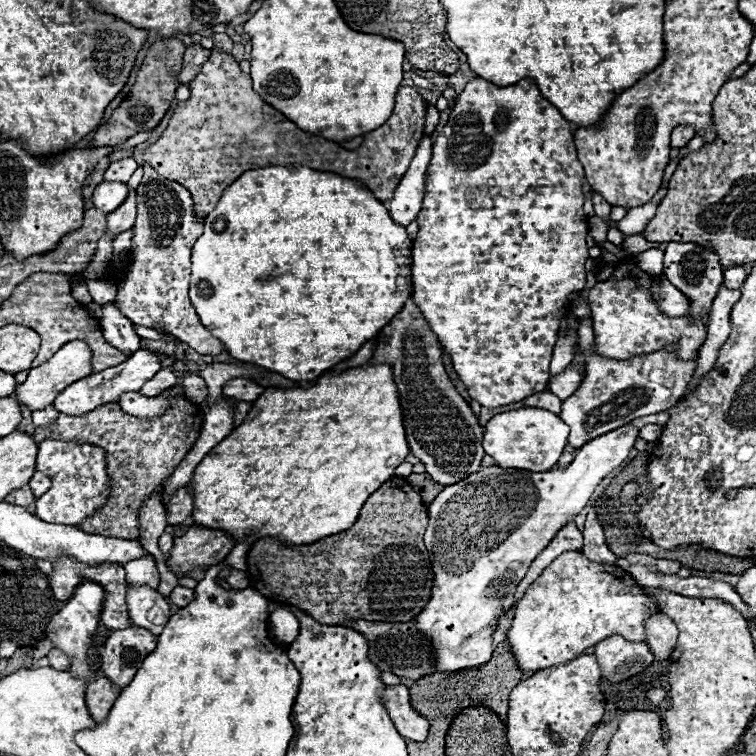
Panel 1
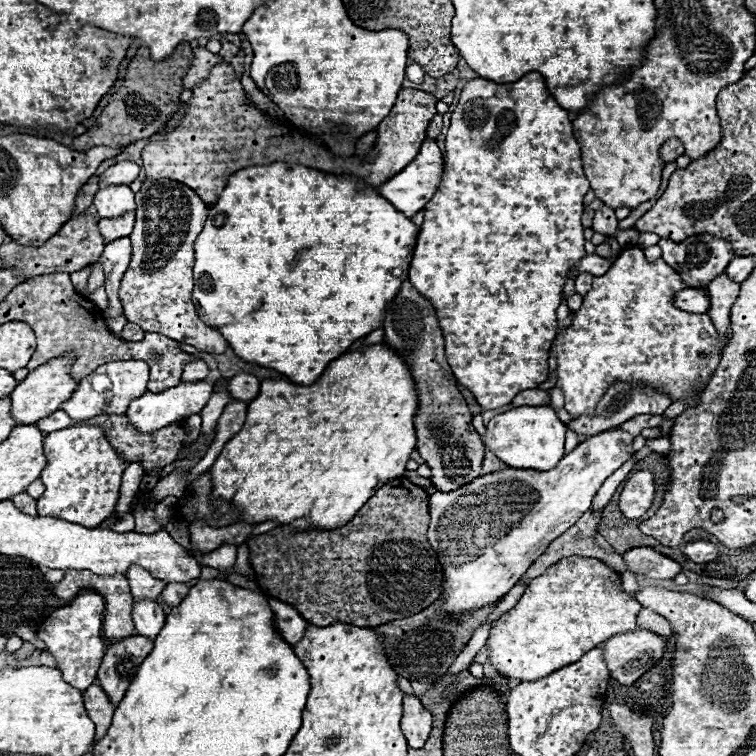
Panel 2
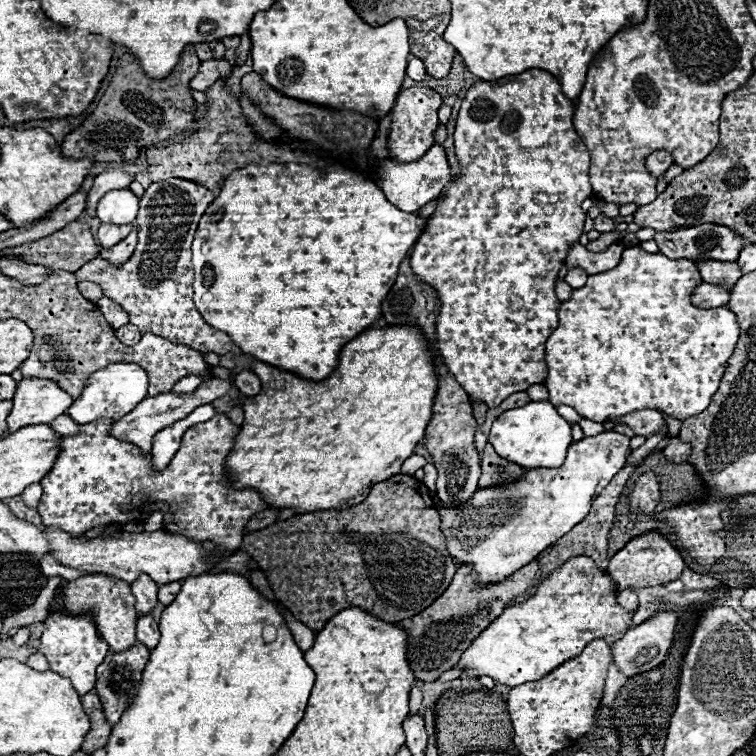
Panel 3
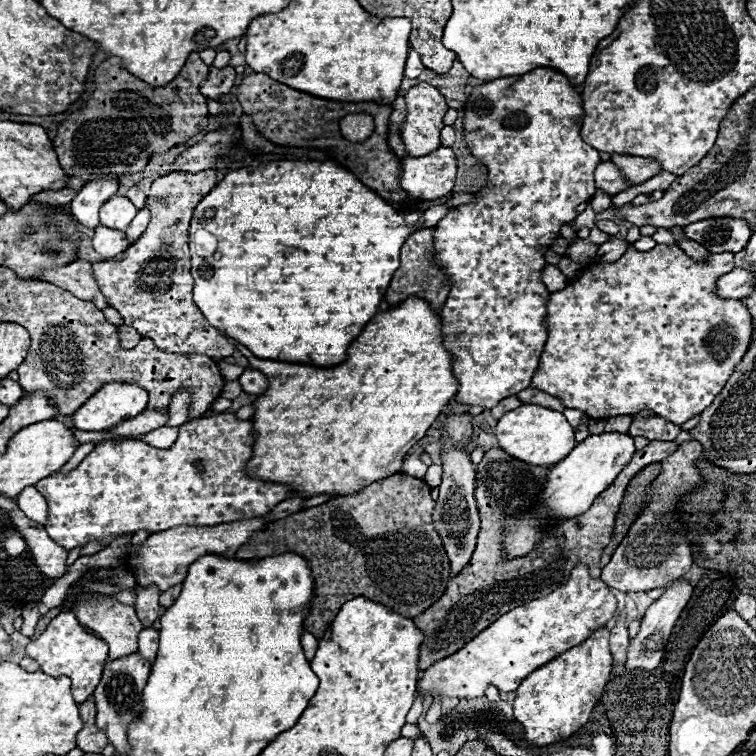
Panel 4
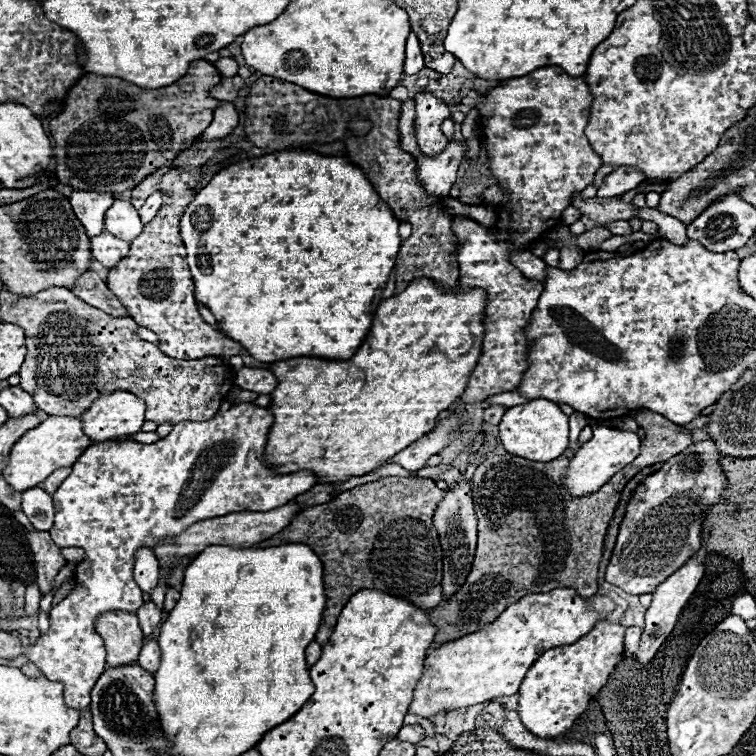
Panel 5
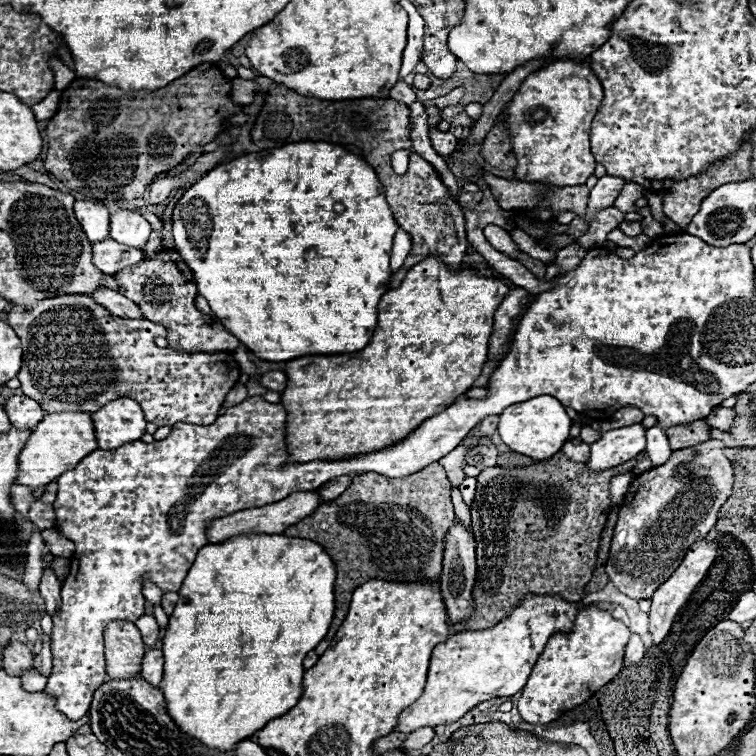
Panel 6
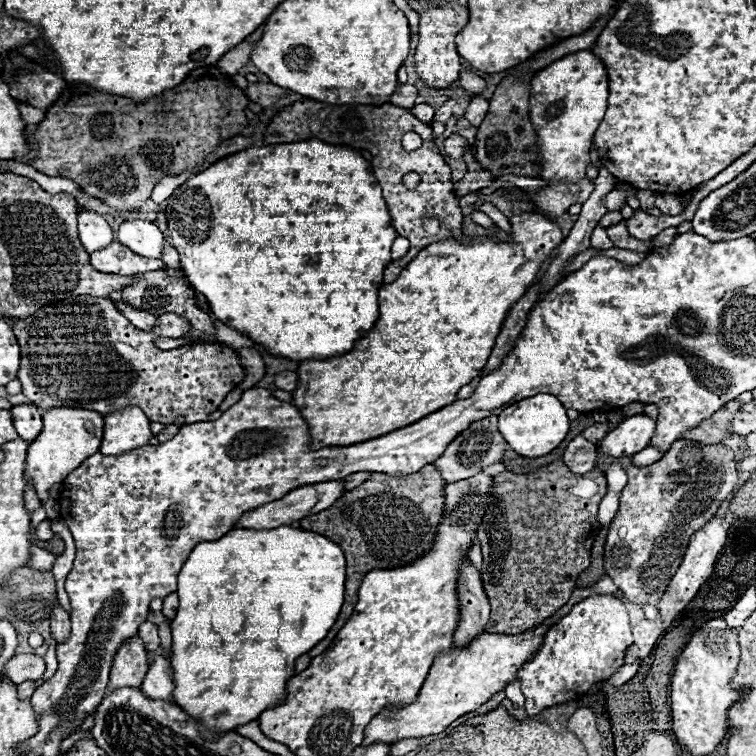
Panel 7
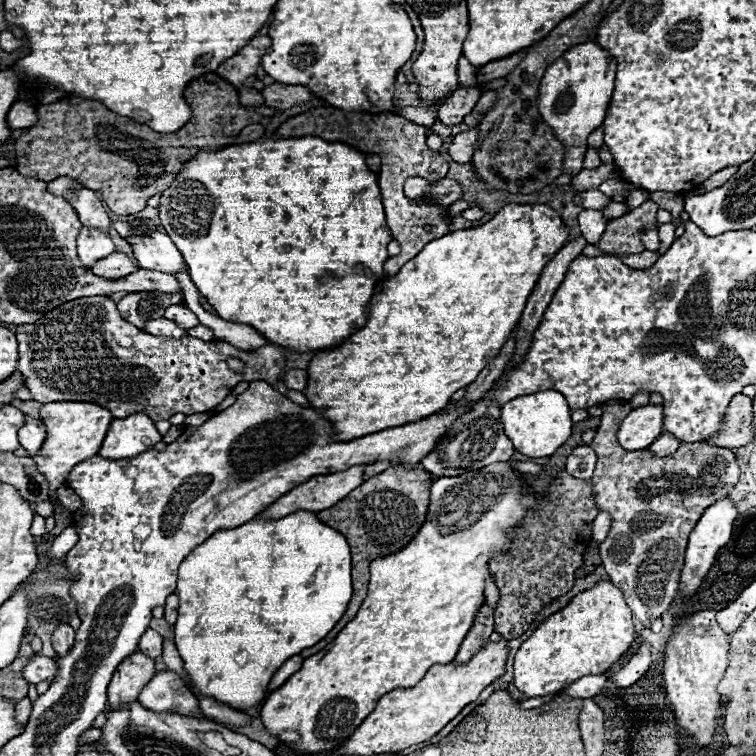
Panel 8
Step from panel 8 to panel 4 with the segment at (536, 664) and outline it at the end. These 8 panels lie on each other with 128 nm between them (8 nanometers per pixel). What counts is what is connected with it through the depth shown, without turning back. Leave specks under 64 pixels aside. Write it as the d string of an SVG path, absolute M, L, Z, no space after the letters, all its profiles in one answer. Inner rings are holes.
M600 628L586 642L570 648L522 680L514 698L514 718L524 726L526 740L532 746L542 748L566 740L588 722L594 704L598 702L598 696L602 696L610 678L612 656L608 636L610 632Z

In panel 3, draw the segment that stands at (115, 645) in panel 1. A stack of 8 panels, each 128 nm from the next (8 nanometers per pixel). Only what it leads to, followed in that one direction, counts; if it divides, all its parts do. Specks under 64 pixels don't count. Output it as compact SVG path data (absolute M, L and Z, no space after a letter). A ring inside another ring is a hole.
M134 644L132 648L124 650L124 652L114 652L114 654L108 654L106 660L98 666L96 670L96 676L98 676L98 682L96 682L96 692L102 700L102 706L104 706L104 714L108 718L108 722L114 726L118 724L124 708L128 704L132 704L136 692L138 692L138 686L140 686L140 680L142 680L142 670L148 662L148 656L150 656L150 650L144 646L144 644Z

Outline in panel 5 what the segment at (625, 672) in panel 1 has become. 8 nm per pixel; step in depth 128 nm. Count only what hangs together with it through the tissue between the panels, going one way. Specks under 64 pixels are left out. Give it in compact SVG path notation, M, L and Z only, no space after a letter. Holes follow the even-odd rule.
M692 558L692 560L688 560L678 572L674 572L670 578L666 578L666 580L654 590L654 594L652 594L652 596L654 596L654 598L652 598L652 604L650 604L650 608L646 610L646 626L644 626L644 632L642 632L642 638L640 638L640 650L634 654L636 662L648 664L648 662L656 656L658 648L664 644L664 640L666 640L666 638L670 636L670 632L674 630L682 608L686 606L686 602L688 602L690 596L694 594L694 590L696 590L696 586L700 584L702 576L704 576L704 566L698 564L696 558Z

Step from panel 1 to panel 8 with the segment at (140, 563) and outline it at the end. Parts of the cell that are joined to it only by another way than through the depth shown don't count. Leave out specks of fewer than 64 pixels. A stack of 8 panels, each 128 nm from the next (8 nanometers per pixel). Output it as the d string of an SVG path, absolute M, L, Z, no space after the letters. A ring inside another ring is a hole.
M148 628L148 630L142 634L142 640L140 640L140 644L138 644L138 650L144 652L146 656L150 656L150 658L160 656L160 654L162 654L162 636L160 636L156 630Z

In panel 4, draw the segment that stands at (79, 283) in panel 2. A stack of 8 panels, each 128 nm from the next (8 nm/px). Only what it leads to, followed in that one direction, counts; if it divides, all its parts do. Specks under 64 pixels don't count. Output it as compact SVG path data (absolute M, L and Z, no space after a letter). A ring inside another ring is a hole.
M214 170L198 174L172 172L154 180L146 200L146 208L150 210L146 232L122 252L122 258L114 256L114 260L94 262L92 274L108 298L108 304L122 312L124 324L152 338L160 350L224 358L234 352L234 344L230 344L218 328L210 326L192 302L194 280L190 276L188 230L198 200L202 200L210 188L214 188Z

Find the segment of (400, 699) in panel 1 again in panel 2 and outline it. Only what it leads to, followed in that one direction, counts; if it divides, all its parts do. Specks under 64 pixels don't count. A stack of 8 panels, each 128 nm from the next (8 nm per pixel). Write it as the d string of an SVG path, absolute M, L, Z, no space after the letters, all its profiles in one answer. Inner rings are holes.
M404 694L402 700L402 732L410 748L422 748L432 730L432 714L424 710L420 700L412 694Z

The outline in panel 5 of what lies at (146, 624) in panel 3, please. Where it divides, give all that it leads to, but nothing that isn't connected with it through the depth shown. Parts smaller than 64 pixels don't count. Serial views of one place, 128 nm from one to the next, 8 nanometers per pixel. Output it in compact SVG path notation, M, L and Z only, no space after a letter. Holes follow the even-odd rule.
M146 640L138 658L138 664L148 670L148 672L156 672L158 664L160 664L160 648L156 640Z

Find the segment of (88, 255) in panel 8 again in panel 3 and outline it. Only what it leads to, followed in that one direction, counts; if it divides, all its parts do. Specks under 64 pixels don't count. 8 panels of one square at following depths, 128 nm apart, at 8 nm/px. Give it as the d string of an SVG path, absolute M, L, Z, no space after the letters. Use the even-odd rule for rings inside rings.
M118 168L98 174L96 180L94 180L94 186L92 186L90 192L88 192L86 212L88 212L90 216L94 216L94 214L96 214L96 204L98 204L98 200L102 198L102 194L106 194L106 192L110 192L110 190L114 190L114 188L116 188L116 190L118 190L118 188L128 188L130 182L132 182L130 174L124 172L124 170L118 170Z

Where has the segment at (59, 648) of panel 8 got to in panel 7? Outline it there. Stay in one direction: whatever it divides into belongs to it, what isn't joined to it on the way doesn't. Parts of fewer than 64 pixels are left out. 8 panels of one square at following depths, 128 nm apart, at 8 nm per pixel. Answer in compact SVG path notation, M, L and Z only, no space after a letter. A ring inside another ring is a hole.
M58 602L54 604L52 614L50 614L50 628L58 644L62 644L62 640L70 636L70 614Z

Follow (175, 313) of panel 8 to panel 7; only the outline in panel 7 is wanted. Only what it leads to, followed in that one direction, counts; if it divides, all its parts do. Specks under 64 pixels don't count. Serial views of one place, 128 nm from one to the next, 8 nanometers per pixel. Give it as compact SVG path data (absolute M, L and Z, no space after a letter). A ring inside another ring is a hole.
M74 296L70 300L60 300L58 304L40 308L34 316L14 320L12 328L16 338L20 338L22 348L22 364L18 370L22 394L42 410L86 408L108 414L134 404L146 412L150 422L174 424L176 418L182 416L184 424L194 424L206 422L208 416L218 410L226 394L244 380L238 354L226 344L186 344L174 350L158 350L154 346L156 337L184 336L190 330L186 318L164 314L159 317L159 324L144 332L116 312L108 298ZM116 342L132 346L134 352L146 356L146 364L152 360L152 368L156 370L132 372L132 368L126 368L126 364L132 366L132 362L108 356L108 348L116 352ZM120 372L130 374L126 376Z

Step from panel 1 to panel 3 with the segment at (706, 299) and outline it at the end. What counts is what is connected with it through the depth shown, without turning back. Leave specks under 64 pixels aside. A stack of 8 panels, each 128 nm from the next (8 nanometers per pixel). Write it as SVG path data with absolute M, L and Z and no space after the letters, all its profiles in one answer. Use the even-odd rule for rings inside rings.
M716 224L680 228L676 232L658 232L654 240L664 256L688 258L694 264L704 258L734 262L742 250L742 238L730 228Z

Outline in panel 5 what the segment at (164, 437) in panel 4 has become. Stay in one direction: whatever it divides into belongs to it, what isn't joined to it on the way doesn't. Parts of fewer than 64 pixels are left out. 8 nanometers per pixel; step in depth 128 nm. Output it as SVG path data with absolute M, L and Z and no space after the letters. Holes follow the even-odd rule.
M138 432L138 436L118 438L116 442L122 442L124 440L134 440L134 442L142 442L142 444L154 444L156 440L160 440L160 436L156 432Z

